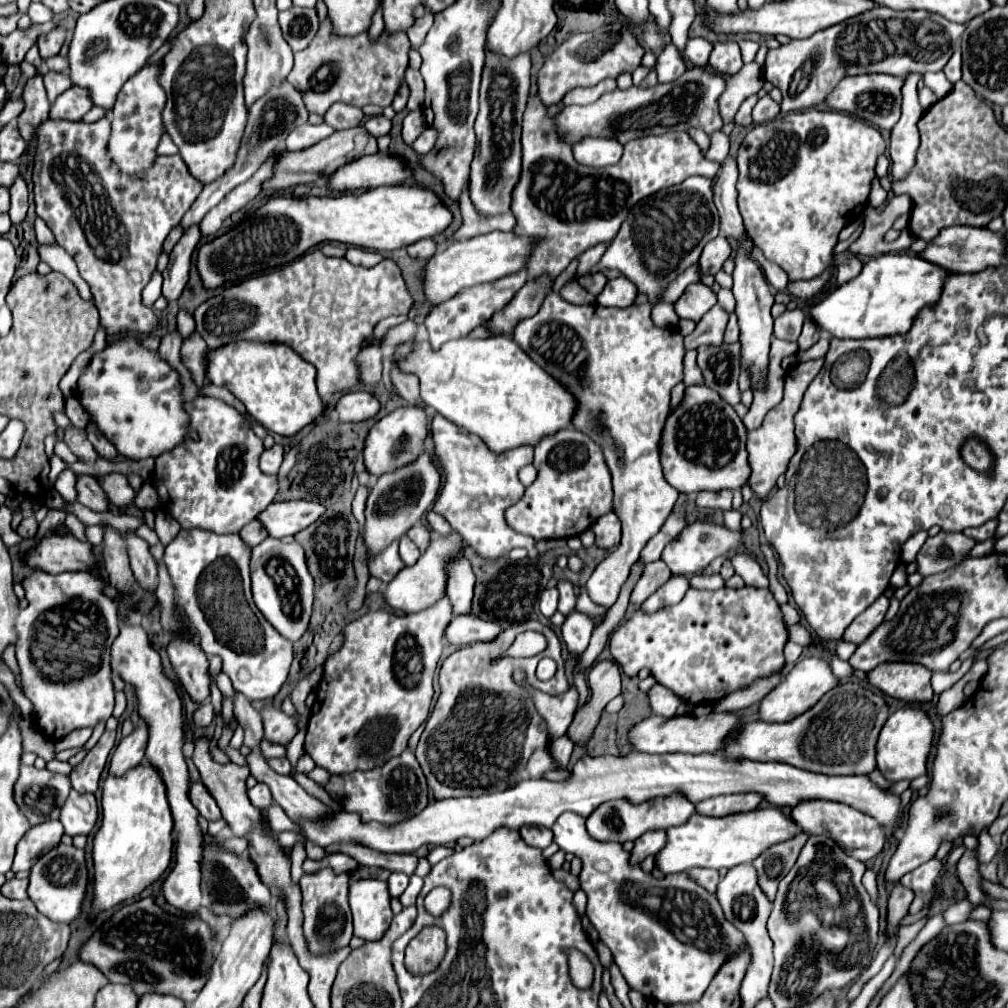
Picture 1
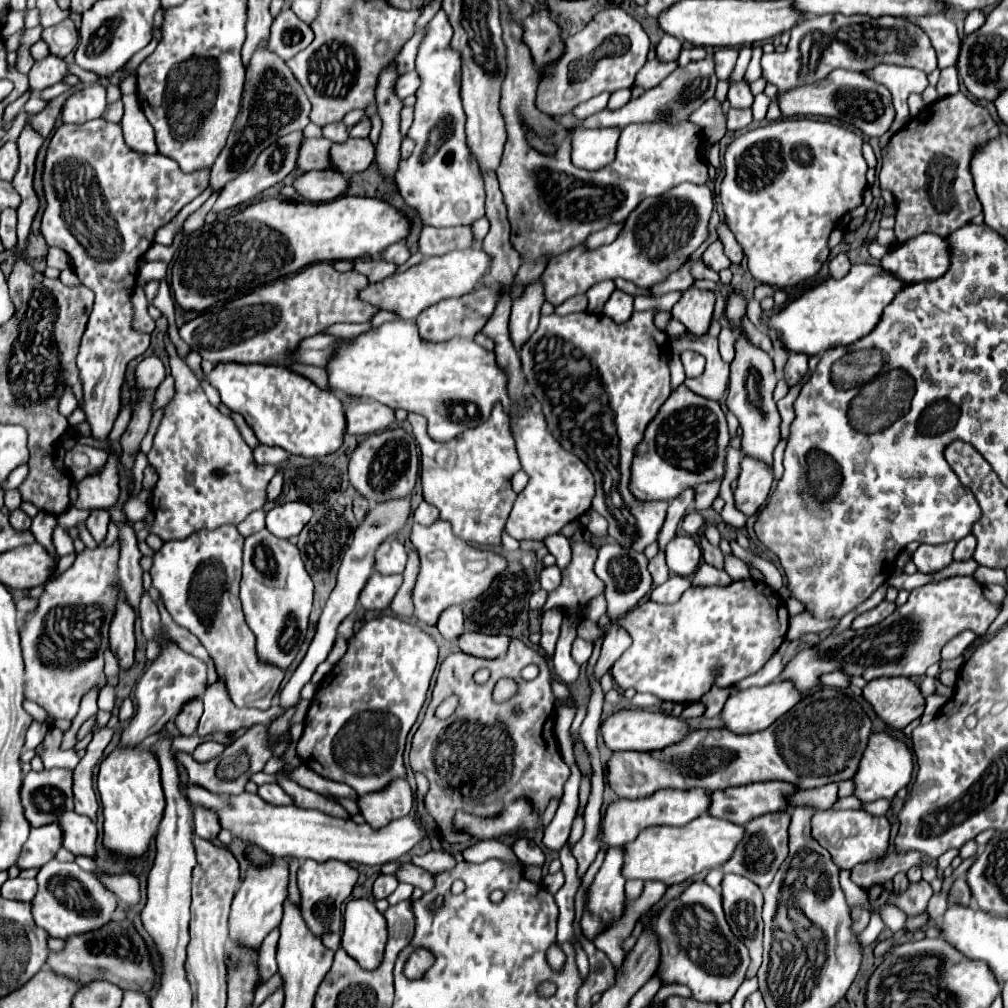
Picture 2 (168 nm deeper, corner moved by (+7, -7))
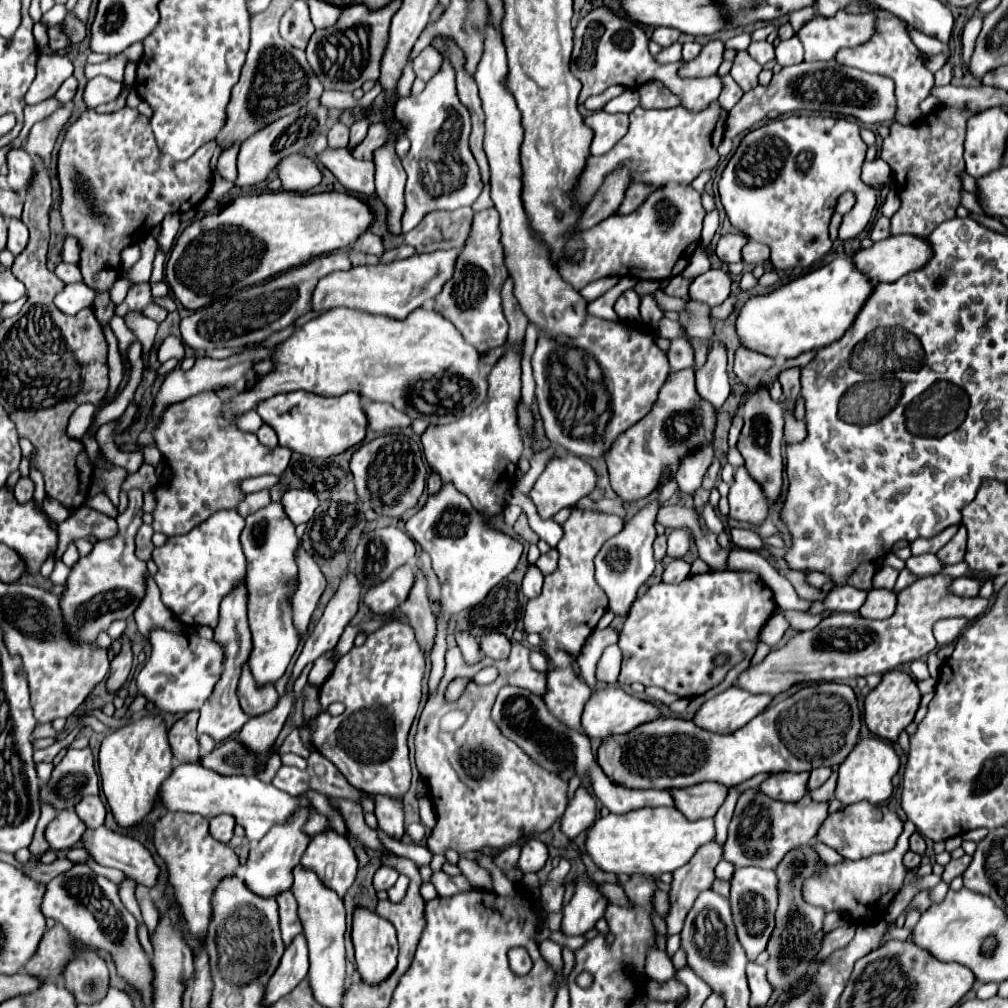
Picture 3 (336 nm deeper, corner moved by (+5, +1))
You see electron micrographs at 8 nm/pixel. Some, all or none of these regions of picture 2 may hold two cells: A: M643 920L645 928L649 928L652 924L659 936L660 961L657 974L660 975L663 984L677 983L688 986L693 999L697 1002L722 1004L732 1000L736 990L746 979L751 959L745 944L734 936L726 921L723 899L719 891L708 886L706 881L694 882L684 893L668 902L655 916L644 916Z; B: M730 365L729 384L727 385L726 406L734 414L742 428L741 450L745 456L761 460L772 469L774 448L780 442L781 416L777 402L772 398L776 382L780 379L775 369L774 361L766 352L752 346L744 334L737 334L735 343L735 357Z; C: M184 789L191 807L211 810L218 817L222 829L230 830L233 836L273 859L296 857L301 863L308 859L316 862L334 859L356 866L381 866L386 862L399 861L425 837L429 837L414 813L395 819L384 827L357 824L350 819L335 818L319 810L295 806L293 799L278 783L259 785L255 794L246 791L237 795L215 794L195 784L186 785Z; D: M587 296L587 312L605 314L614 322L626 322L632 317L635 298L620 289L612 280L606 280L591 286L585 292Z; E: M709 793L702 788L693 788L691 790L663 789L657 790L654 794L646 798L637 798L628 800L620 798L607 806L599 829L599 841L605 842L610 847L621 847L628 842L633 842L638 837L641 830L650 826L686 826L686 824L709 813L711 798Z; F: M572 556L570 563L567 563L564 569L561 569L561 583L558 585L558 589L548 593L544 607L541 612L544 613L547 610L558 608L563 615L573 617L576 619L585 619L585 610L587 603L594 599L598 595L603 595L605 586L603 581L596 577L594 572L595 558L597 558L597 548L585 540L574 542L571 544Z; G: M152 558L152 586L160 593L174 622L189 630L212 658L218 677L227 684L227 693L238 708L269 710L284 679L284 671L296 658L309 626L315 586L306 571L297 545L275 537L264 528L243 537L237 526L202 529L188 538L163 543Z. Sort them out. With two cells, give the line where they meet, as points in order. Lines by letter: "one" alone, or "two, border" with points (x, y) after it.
A: one
B: one
C: two, border (257, 795), (275, 805), (293, 803)
D: two, border (617, 289), (605, 302), (603, 313)
E: one
F: one
G: two, border (245, 537), (239, 581), (240, 607), (253, 634), (257, 657), (283, 671)

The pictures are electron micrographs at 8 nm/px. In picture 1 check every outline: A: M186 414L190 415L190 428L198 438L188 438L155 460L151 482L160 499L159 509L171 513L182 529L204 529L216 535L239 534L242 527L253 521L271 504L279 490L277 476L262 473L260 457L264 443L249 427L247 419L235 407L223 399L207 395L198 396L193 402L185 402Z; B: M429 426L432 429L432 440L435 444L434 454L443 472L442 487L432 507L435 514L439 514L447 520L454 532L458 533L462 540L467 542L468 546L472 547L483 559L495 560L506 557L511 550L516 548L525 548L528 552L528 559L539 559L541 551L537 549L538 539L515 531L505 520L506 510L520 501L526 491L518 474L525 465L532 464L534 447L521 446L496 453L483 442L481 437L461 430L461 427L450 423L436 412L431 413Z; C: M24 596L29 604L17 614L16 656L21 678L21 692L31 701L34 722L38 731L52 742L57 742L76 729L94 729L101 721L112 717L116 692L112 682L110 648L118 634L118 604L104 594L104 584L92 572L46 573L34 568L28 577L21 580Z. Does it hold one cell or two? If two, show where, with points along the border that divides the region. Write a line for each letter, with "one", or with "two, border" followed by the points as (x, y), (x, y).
A: one
B: one
C: one

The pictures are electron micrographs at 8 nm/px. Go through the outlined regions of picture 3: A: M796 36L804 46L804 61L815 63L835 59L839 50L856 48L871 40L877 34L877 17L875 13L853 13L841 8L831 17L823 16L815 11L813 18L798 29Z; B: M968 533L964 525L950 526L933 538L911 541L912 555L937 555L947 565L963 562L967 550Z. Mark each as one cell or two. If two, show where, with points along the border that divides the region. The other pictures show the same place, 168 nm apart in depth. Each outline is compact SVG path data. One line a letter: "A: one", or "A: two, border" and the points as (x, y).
A: one
B: two, border (958, 526), (955, 534), (937, 554)

